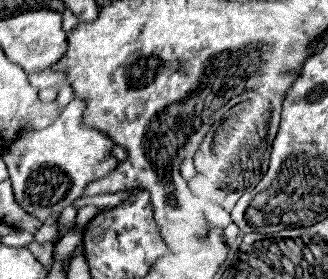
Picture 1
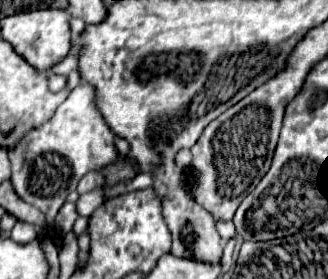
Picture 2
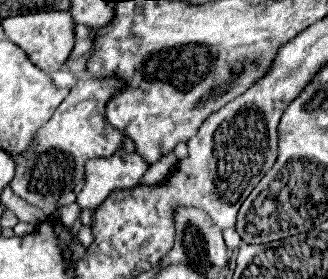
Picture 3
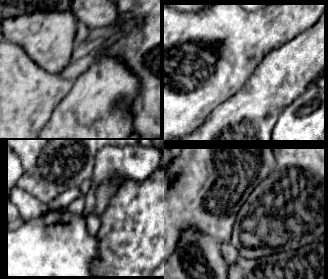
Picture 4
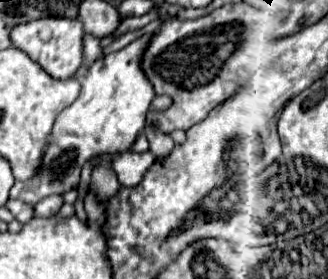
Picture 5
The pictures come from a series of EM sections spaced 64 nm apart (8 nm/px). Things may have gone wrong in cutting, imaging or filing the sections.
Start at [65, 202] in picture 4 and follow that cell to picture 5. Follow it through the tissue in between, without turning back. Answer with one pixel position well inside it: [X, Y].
[49, 206]

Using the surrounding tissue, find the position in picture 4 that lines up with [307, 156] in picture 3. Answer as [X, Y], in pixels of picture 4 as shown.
[302, 165]

